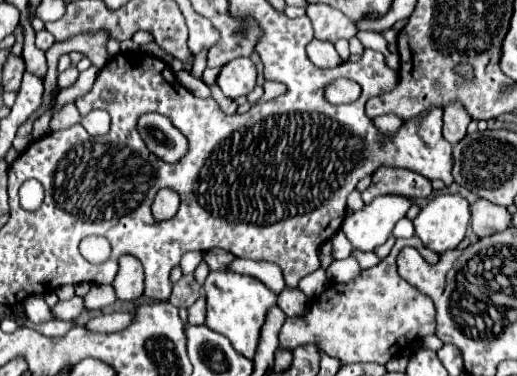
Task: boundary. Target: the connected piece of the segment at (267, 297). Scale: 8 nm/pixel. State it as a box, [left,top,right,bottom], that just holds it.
[204,270,276,358]

